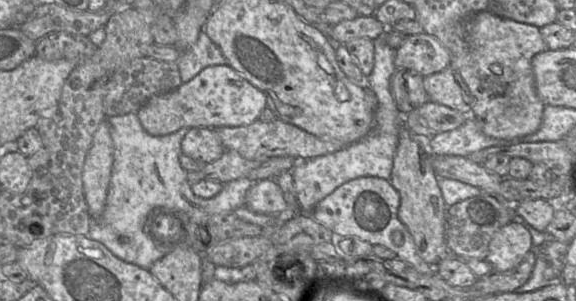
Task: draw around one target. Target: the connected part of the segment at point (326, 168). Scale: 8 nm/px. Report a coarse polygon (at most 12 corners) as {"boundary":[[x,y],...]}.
{"boundary":[[374,42],[372,130],[291,170],[300,212],[359,177],[390,179],[404,116],[395,50]]}

